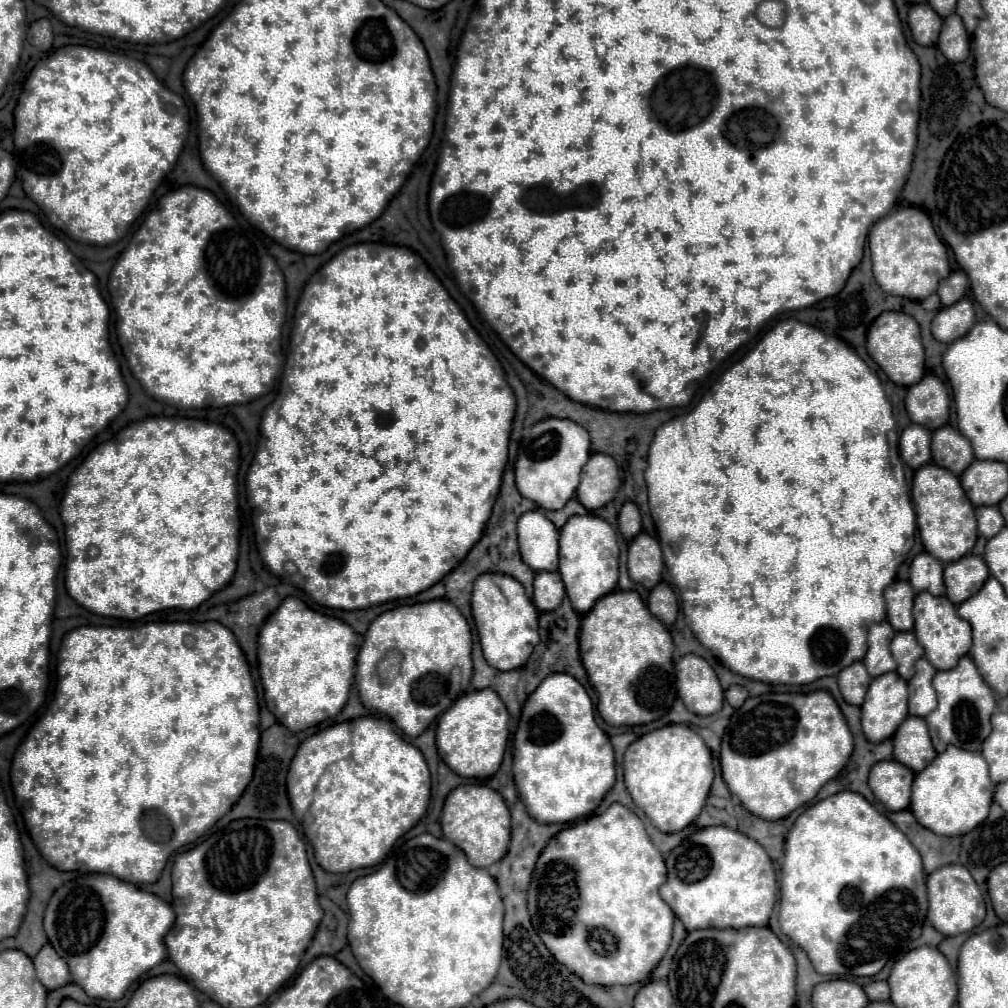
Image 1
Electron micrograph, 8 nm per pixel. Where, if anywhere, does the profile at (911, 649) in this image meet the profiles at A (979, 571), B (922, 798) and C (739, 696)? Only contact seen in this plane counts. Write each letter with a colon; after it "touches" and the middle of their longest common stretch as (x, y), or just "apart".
A: apart
B: apart
C: apart

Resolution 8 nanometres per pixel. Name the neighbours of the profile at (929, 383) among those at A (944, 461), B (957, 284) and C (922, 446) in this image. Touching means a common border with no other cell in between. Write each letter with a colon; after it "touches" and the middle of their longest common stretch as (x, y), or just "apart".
A: touches (939, 427)
B: apart
C: touches (920, 425)

